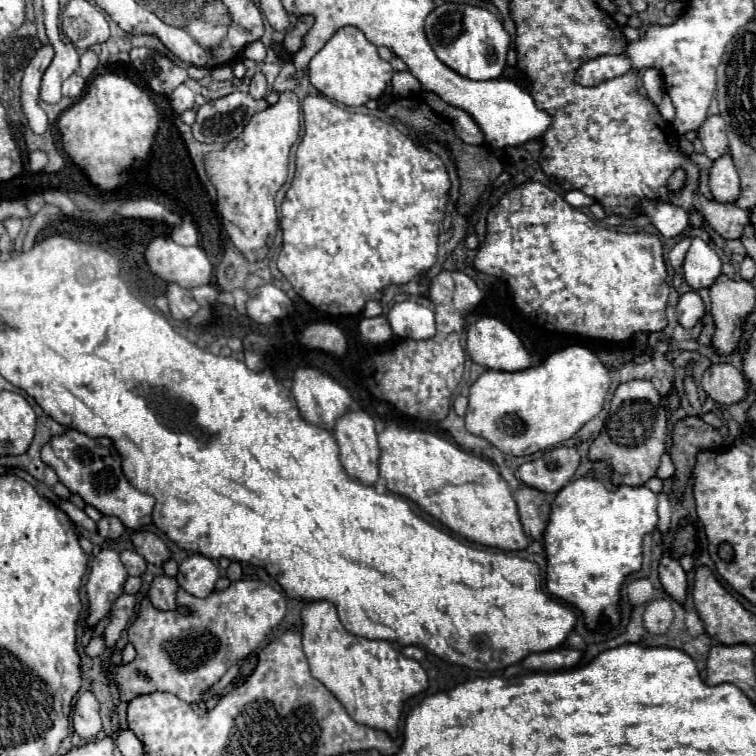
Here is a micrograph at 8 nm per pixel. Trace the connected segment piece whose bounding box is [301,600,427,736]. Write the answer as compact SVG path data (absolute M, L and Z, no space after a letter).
M327 600L307 602L305 608L301 610L301 622L303 622L303 628L301 628L303 652L305 652L307 660L309 660L311 674L319 682L323 682L337 696L337 700L345 706L345 710L349 712L349 716L355 722L377 728L377 730L385 730L391 736L395 736L403 702L427 688L427 674L421 668L421 664L417 660L411 660L411 658L403 656L401 652L397 652L391 642L367 640L367 638L359 638L359 636L349 634L343 628L343 624L339 622L335 606L331 602L327 602Z

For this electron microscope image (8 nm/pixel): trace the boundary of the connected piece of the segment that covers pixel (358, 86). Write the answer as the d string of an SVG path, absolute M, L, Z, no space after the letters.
M345 26L337 30L333 38L313 56L307 76L313 88L323 96L345 106L363 106L365 102L379 100L385 94L393 76L393 68L377 54L377 46L371 44L359 28Z

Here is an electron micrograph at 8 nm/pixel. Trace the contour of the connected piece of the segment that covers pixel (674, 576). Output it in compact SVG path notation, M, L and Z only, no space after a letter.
M669 552L663 554L663 560L659 564L659 578L663 584L663 590L679 604L685 604L687 598L687 576L685 570L677 560L669 556Z

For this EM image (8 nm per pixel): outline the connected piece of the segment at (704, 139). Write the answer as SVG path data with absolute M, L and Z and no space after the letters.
M709 116L703 126L699 128L699 140L705 148L705 154L711 160L717 160L721 156L725 156L725 152L729 152L729 144L727 144L727 128L725 128L725 120L721 120L721 116Z

